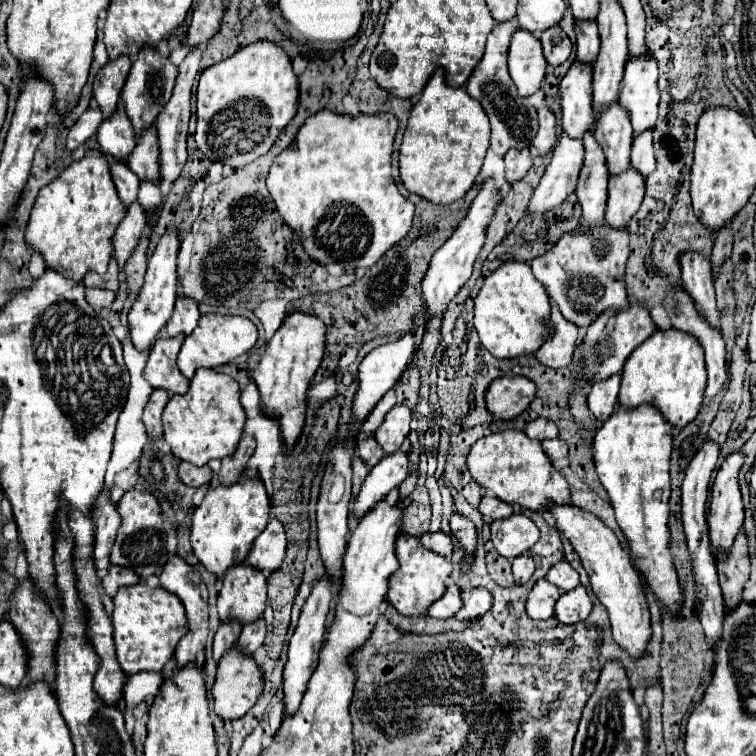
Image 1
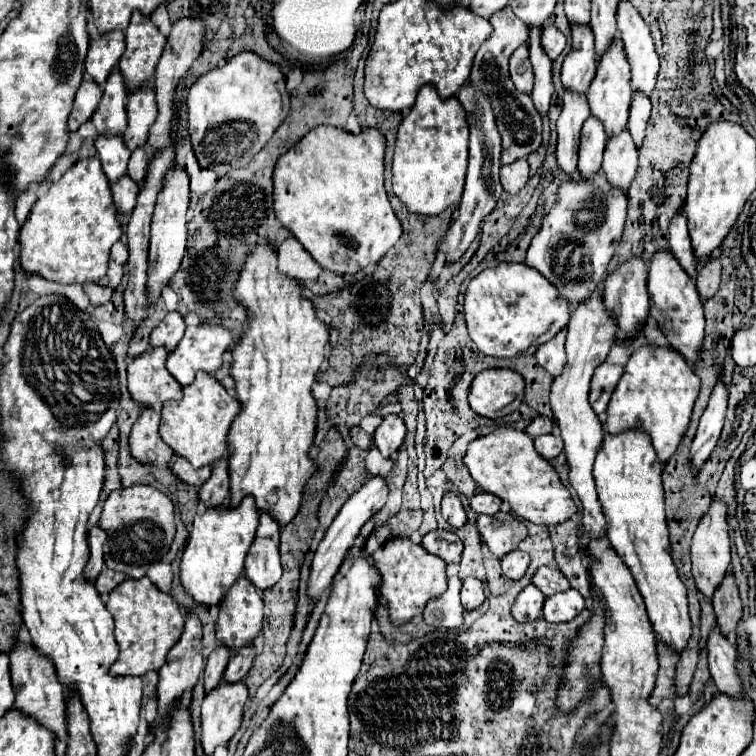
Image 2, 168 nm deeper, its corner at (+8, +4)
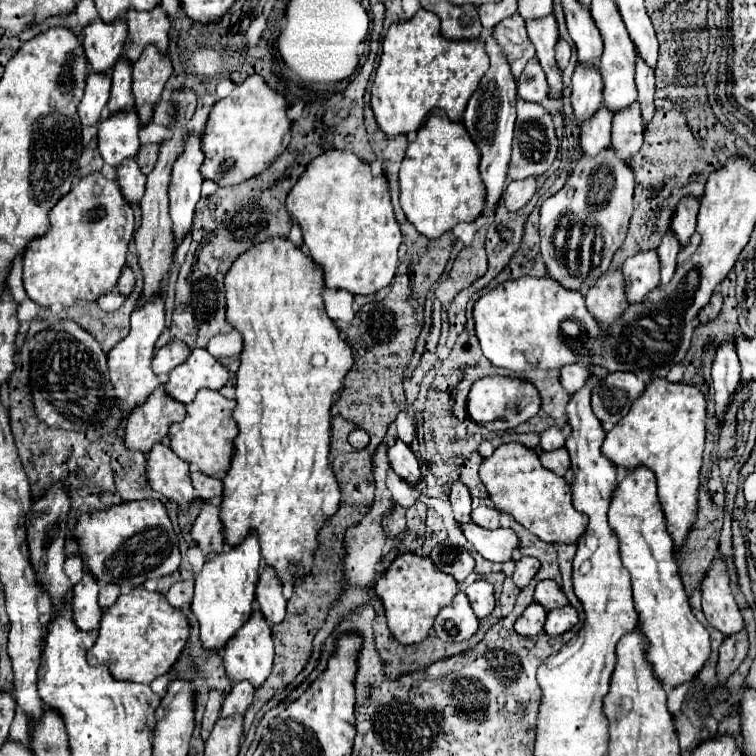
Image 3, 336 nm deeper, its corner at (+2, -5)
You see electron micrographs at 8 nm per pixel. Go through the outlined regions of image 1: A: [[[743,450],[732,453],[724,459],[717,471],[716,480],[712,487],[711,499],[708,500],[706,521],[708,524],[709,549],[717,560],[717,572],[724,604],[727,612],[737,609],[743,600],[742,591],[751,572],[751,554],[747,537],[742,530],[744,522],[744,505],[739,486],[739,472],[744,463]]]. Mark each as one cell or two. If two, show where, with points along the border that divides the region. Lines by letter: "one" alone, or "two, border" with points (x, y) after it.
A: two, border (741, 529), (734, 537), (728, 551), (715, 558)

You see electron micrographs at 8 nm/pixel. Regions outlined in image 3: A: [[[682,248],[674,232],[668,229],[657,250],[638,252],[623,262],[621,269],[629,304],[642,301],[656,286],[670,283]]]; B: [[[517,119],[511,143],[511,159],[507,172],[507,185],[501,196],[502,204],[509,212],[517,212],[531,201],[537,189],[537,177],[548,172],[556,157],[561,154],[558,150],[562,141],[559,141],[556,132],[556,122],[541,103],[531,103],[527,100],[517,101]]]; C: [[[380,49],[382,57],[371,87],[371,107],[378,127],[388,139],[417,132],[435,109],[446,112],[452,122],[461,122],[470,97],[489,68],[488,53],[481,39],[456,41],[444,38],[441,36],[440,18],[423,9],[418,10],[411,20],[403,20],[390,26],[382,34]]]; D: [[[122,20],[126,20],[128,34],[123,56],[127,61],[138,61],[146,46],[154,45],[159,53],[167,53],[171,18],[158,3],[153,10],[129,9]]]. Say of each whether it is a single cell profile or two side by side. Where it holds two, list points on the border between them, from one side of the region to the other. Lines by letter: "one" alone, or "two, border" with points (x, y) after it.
A: two, border (657, 250), (658, 268), (660, 270), (659, 285)
B: two, border (536, 177), (528, 176), (523, 179), (508, 180)
C: one
D: one

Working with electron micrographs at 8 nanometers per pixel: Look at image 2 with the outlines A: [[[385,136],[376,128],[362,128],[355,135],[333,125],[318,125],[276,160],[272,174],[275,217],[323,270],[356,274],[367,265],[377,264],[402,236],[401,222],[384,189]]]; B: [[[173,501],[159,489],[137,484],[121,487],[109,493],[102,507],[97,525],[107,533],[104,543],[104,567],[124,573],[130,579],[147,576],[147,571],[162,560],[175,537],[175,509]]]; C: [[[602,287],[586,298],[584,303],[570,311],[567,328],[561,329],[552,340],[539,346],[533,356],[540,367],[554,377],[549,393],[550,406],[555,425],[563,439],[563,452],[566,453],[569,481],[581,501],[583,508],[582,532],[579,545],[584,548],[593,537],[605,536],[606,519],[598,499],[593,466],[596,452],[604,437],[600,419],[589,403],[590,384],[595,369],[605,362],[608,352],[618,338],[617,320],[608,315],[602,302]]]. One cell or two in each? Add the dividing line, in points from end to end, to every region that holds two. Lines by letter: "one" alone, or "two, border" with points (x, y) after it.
A: one
B: one
C: two, border (567, 328), (564, 341), (564, 364), (562, 371), (554, 377)

